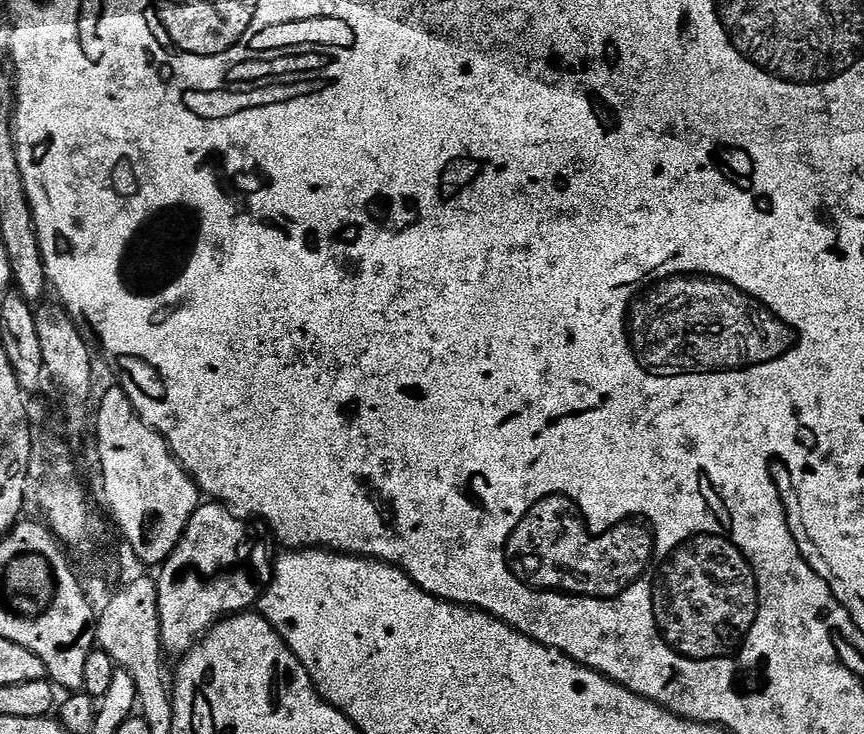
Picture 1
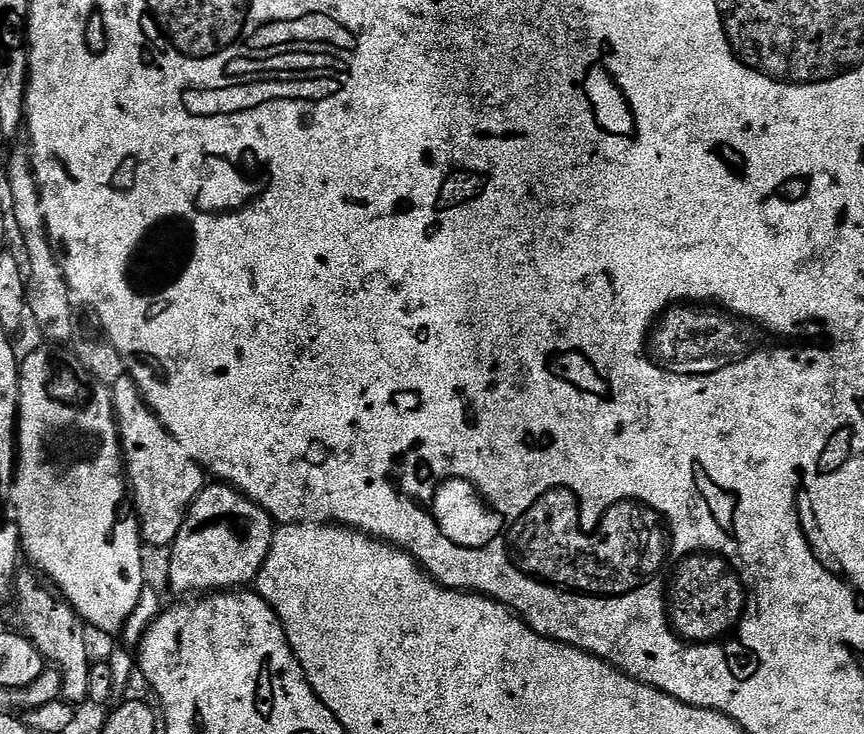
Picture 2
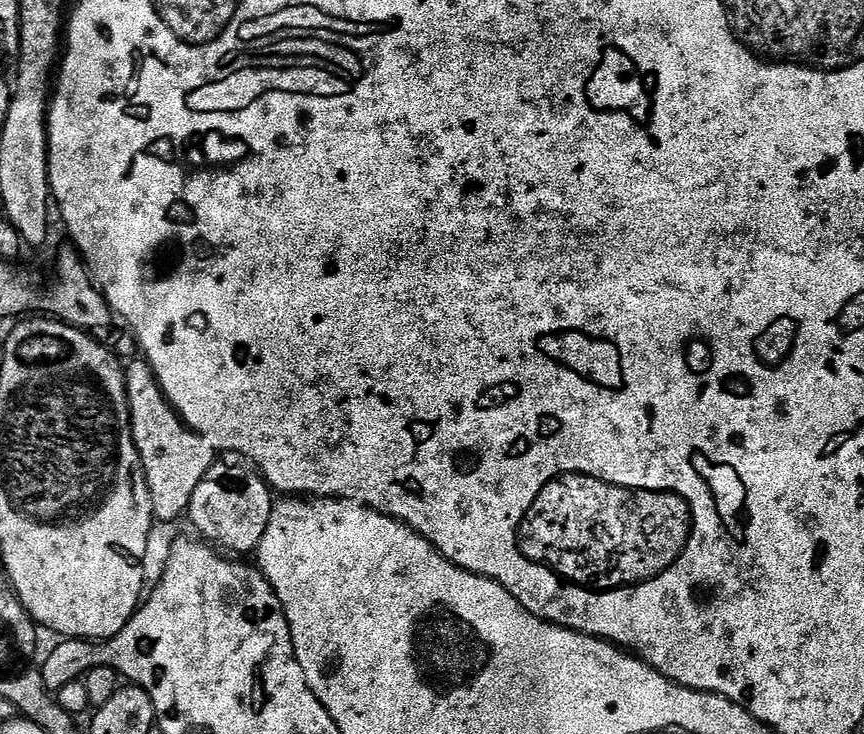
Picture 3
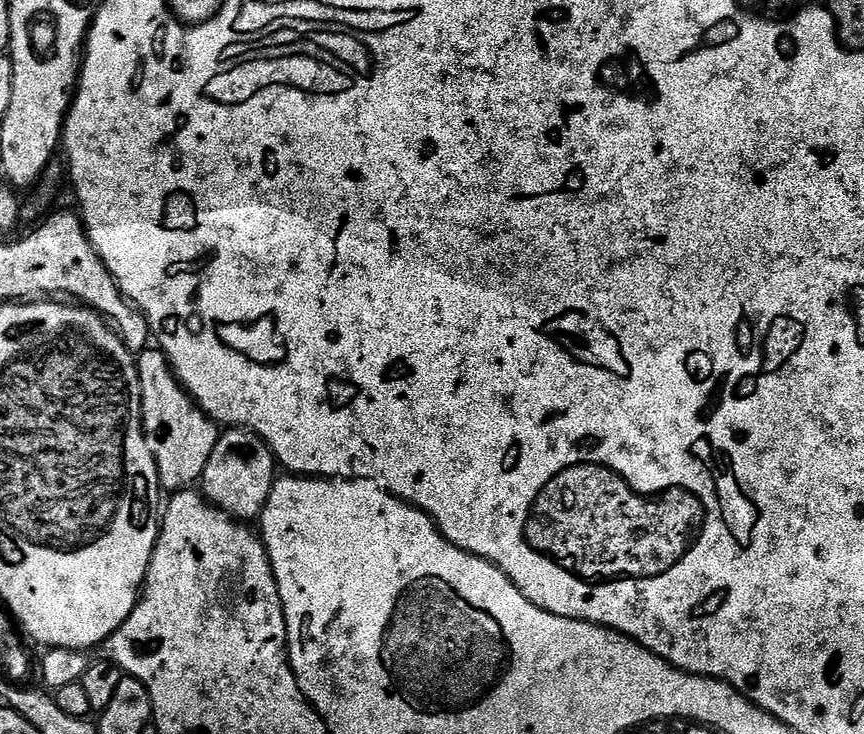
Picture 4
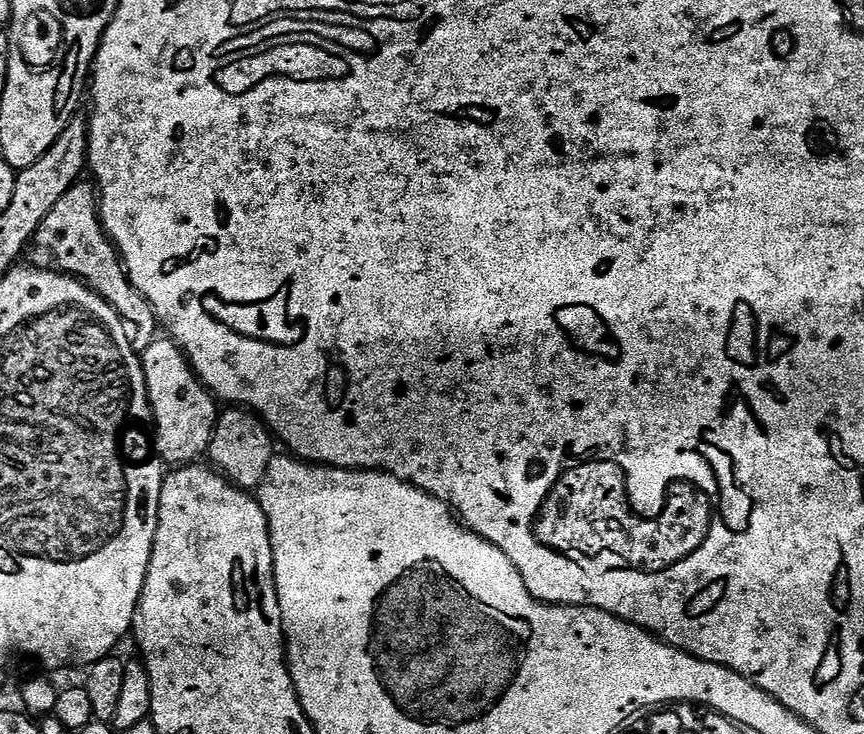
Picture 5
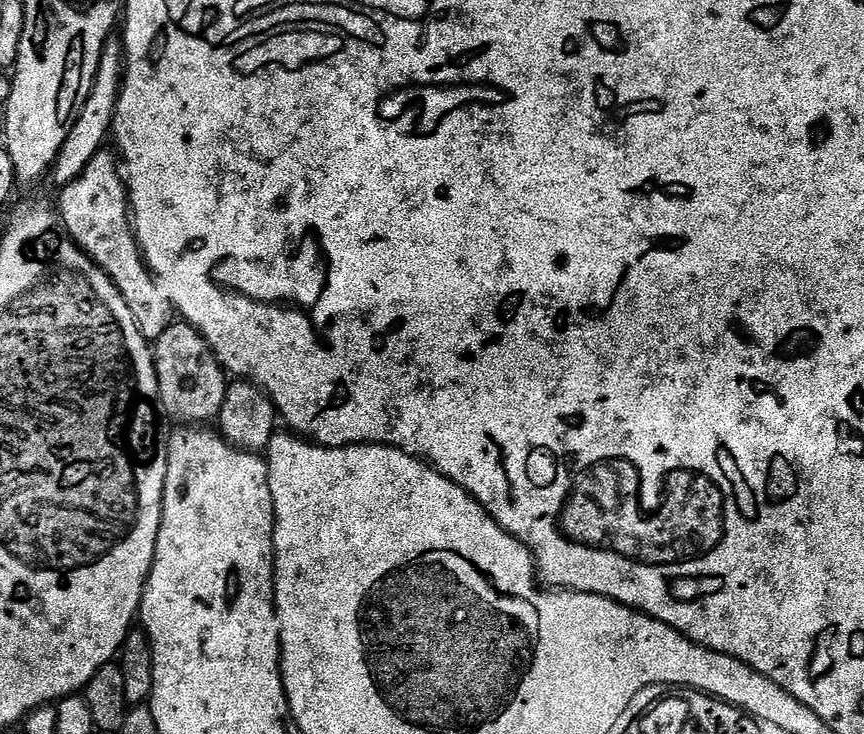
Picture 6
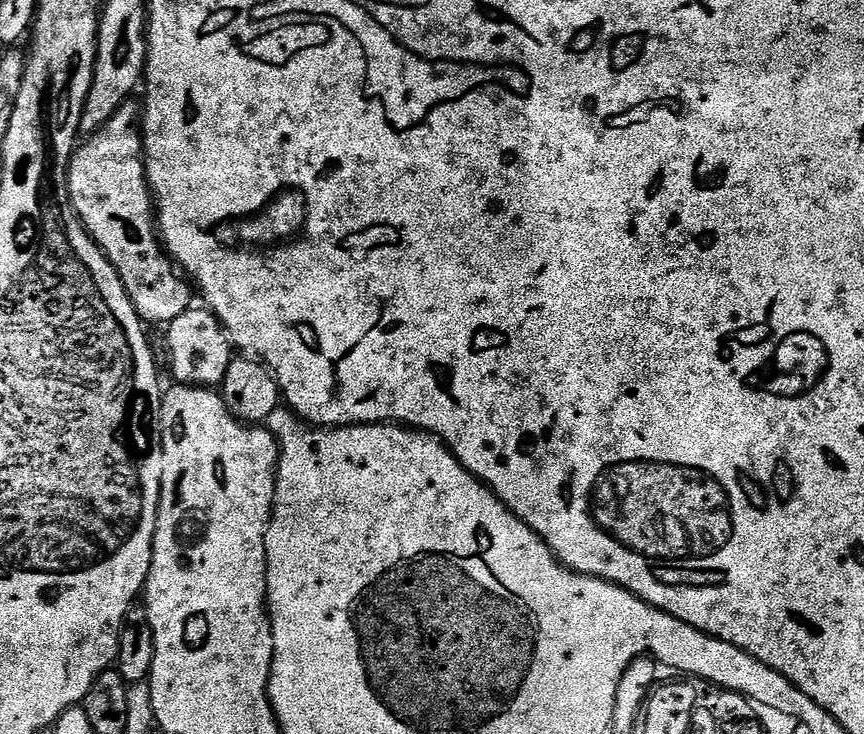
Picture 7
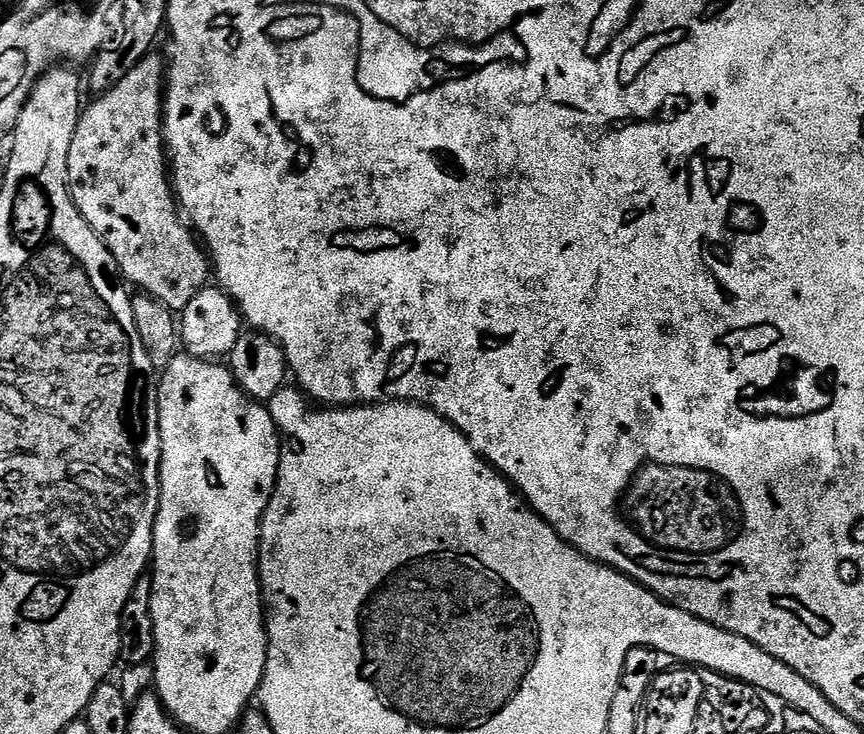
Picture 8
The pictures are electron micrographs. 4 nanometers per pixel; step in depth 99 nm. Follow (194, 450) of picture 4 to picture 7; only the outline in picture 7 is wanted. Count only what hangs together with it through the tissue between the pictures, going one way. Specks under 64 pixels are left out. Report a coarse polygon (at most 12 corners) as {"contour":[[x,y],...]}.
{"contour":[[207,306],[167,325],[177,385],[223,385],[234,345]]}

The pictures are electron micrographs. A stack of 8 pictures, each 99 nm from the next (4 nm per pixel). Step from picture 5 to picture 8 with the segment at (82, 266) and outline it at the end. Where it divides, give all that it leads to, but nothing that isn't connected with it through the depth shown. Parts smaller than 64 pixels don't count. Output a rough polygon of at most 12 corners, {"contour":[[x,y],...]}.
{"contour":[[166,60],[85,107],[68,189],[173,313],[210,284],[164,142]]}

